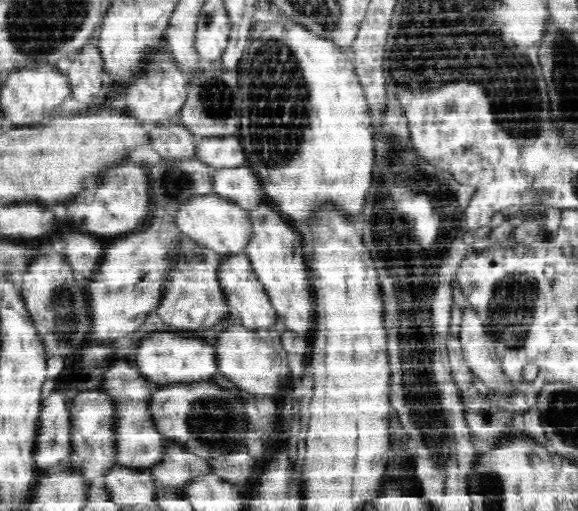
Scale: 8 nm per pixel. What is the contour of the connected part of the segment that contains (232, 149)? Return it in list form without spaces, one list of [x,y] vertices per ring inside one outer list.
[[[238,136],[204,138],[197,148],[196,157],[216,169],[236,168],[248,162]]]

